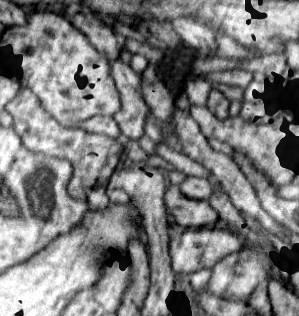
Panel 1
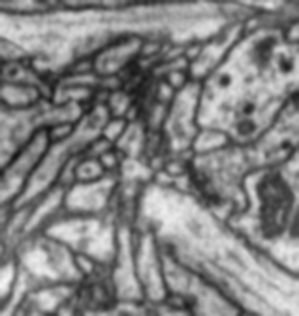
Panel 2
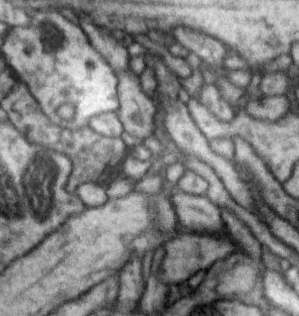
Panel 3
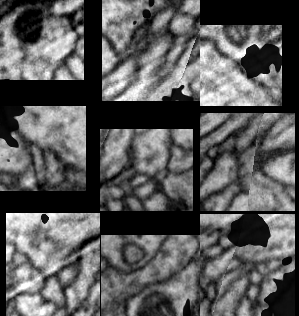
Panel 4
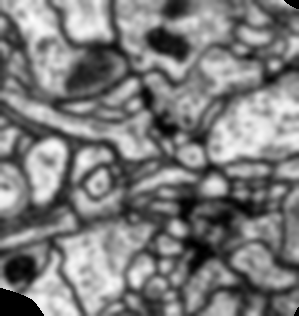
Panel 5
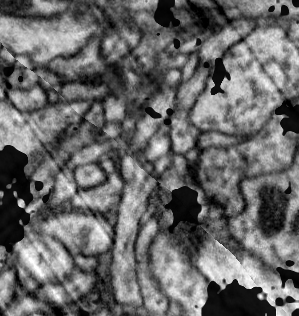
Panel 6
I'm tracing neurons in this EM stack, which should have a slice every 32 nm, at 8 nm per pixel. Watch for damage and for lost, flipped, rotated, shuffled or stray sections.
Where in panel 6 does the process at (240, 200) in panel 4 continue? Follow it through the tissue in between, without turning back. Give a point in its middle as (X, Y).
(55, 296)

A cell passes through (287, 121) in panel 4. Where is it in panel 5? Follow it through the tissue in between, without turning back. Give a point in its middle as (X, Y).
(87, 157)

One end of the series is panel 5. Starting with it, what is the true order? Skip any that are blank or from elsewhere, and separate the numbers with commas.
5, 6, 1, 2, 3, 4

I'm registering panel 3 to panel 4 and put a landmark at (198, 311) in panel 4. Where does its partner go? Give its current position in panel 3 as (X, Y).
(0, 169)

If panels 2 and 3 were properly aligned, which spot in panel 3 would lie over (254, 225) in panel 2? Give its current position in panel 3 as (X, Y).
(60, 210)

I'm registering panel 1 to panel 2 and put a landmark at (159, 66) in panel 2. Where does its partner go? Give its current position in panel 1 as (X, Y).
(155, 51)

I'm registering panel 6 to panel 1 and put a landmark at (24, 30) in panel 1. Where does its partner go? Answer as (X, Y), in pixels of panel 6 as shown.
(288, 45)

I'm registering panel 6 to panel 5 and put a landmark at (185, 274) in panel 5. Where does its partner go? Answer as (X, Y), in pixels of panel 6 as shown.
(77, 87)

